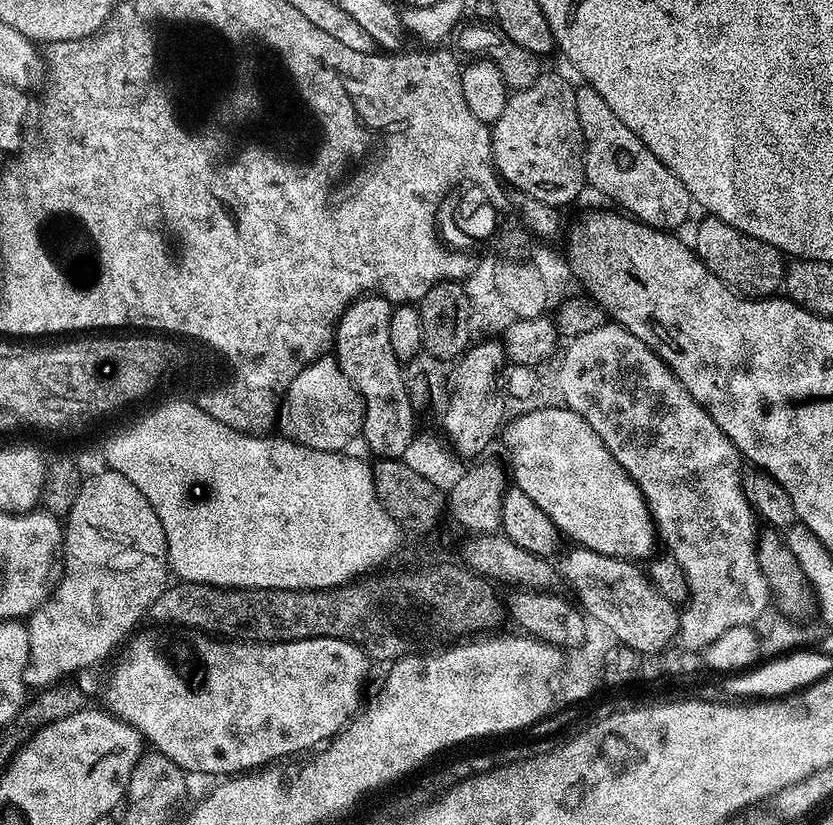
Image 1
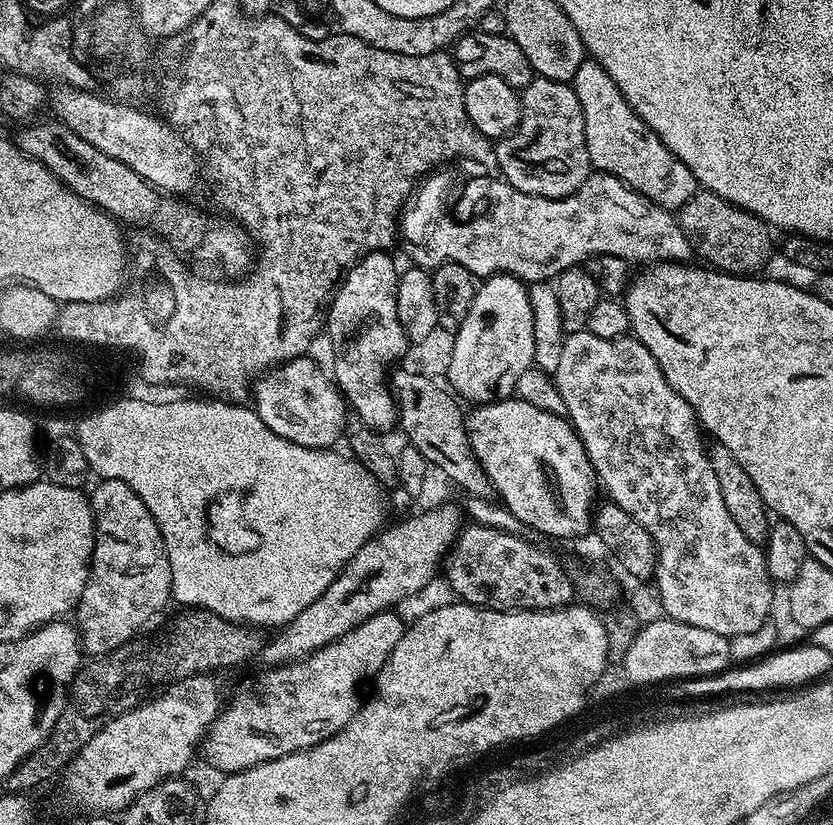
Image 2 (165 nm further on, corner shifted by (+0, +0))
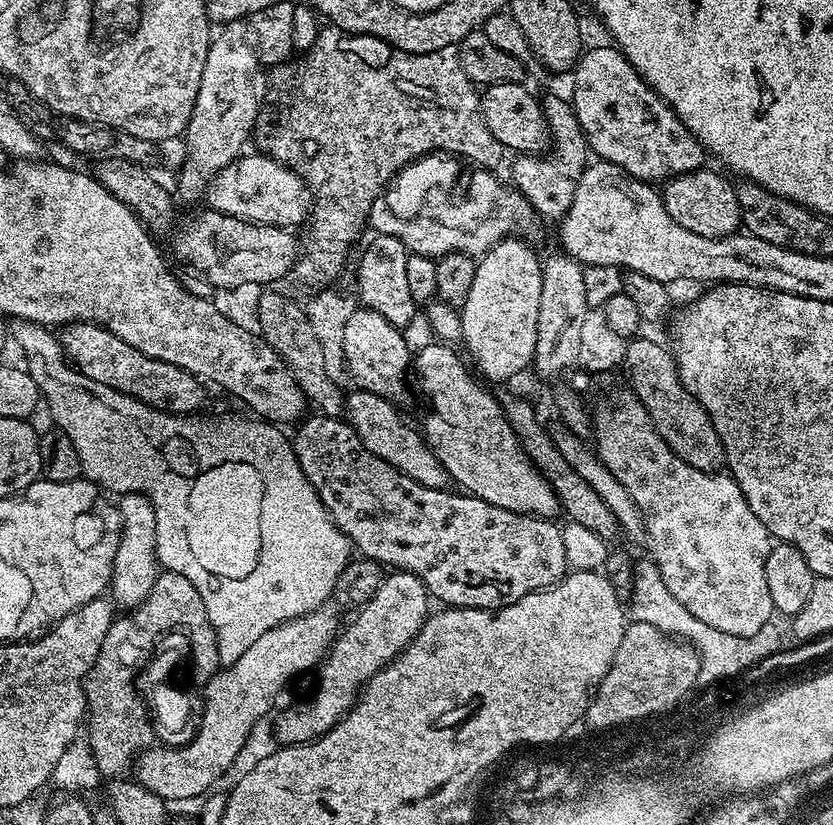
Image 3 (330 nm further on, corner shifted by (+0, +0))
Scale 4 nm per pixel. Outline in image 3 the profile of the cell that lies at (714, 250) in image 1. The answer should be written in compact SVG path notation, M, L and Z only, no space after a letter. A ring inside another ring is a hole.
M705 166L696 172L673 176L662 188L664 205L670 218L674 218L678 226L686 226L686 230L693 234L702 234L702 238L731 236L742 224L736 184L728 181L729 177L723 171L711 172L710 168Z

